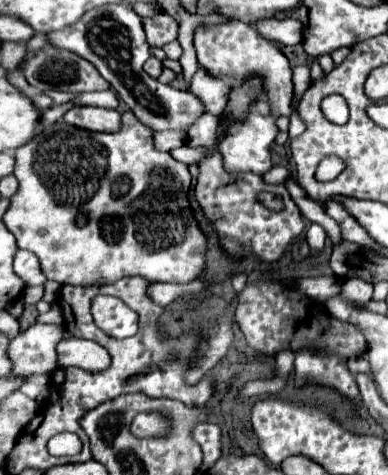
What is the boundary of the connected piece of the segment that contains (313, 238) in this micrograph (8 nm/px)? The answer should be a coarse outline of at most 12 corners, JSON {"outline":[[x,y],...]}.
{"outline":[[312,224],[306,232],[310,248],[324,248],[326,230]]}

